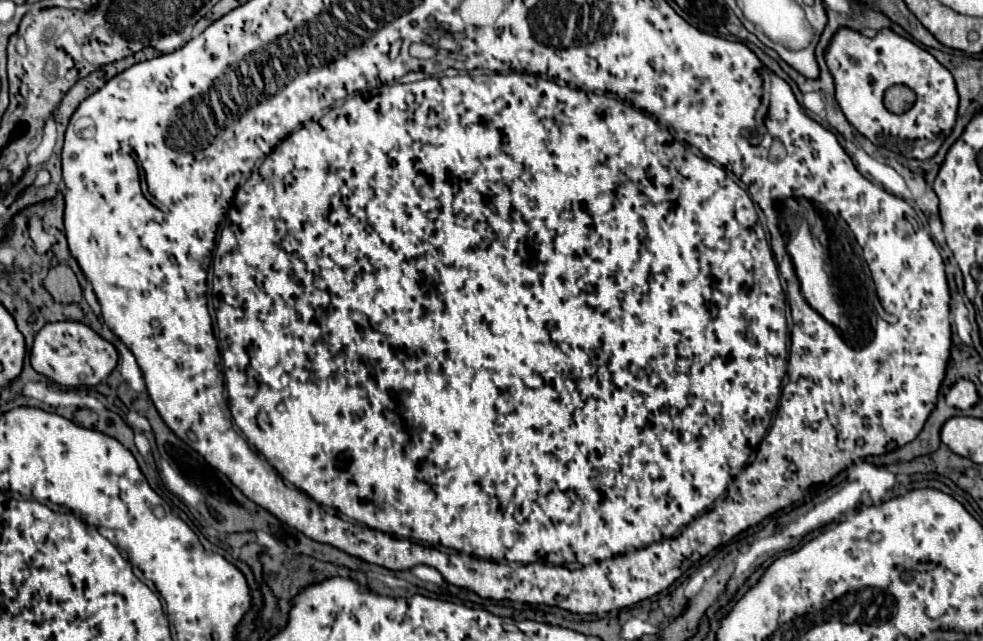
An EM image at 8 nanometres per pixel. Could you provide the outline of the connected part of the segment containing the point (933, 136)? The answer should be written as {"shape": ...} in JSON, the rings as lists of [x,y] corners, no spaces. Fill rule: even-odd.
{"shape":[[[848,27],[840,29],[826,51],[826,63],[836,83],[836,101],[846,119],[874,145],[898,151],[904,157],[930,159],[938,153],[942,141],[952,133],[958,115],[958,93],[950,71],[940,65],[926,49],[896,35],[890,29],[868,39]],[[896,83],[916,93],[916,103],[902,115],[890,113],[884,103],[884,91]]]}

